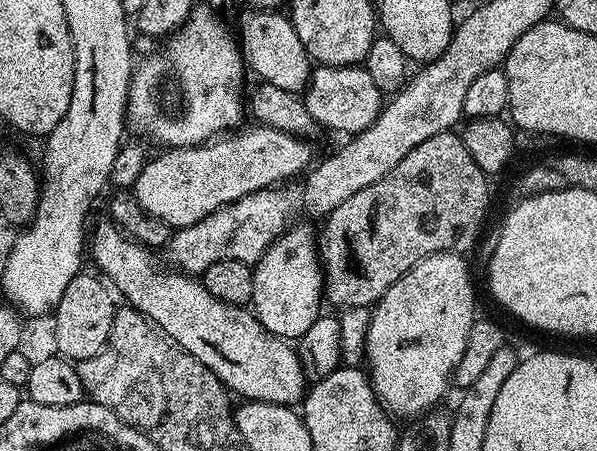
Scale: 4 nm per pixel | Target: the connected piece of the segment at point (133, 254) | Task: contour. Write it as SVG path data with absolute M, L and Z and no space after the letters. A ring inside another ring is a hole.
M104 221L91 230L93 262L128 305L203 363L226 391L233 393L234 390L245 400L274 402L280 406L296 407L304 399L305 373L296 349L286 339L265 330L256 314L248 309L211 296L200 277L176 268L164 270L150 247L133 241L116 222Z

